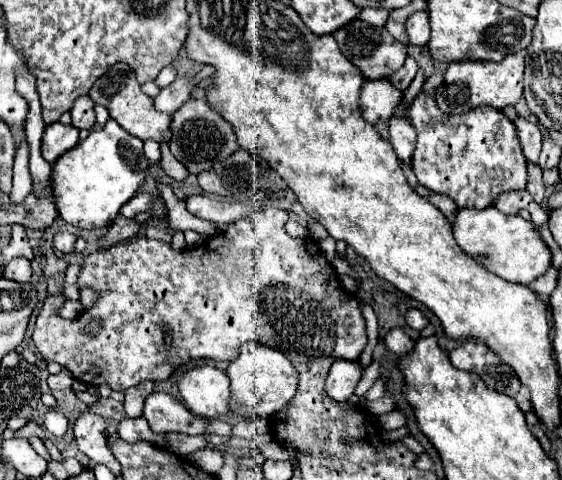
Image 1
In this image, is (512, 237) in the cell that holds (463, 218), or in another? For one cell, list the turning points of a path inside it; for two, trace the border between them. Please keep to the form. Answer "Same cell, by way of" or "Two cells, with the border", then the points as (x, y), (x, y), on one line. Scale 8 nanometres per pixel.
Same cell, by way of (494, 219)

